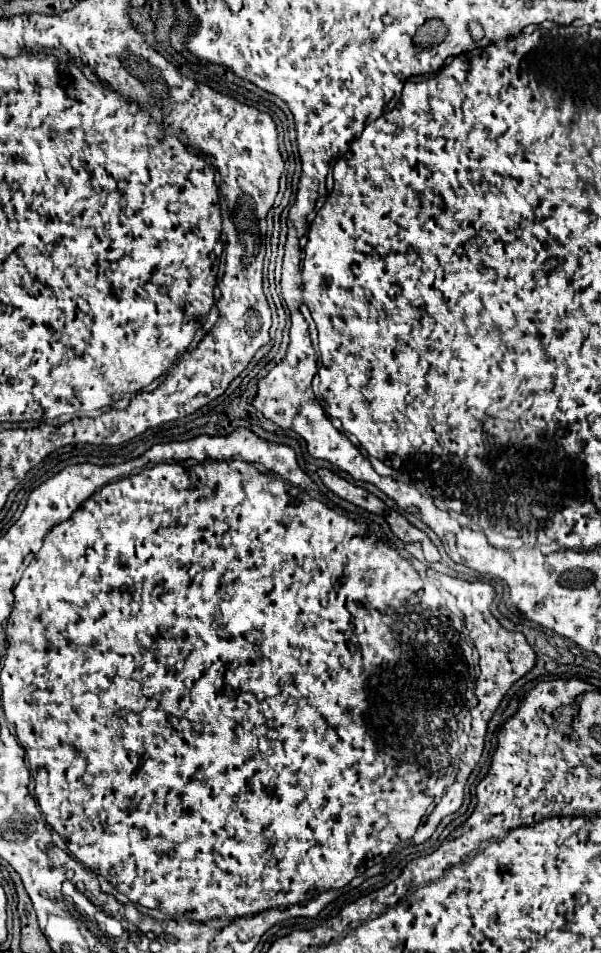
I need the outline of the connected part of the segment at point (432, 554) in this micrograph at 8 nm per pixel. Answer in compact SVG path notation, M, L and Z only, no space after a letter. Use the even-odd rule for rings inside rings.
M421 531L421 541L419 541L421 545L423 545L423 553L425 553L425 559L429 561L429 563L439 563L441 561L441 555L439 555L439 551L437 551L437 547L433 545L433 541Z

